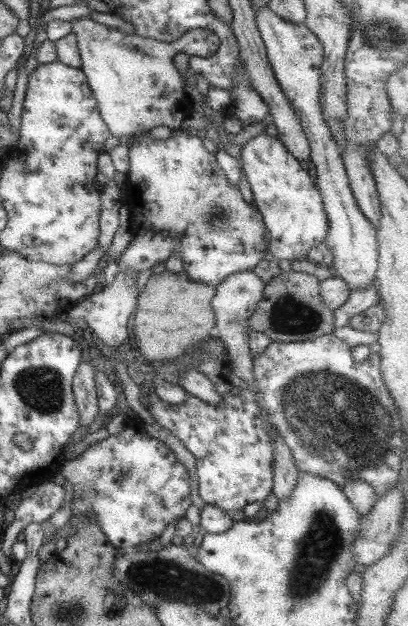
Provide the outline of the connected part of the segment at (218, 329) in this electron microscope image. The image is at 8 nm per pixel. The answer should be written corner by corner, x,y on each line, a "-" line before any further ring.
253,271
230,274
216,287
215,297
211,300
215,315
212,335
218,337
226,346
228,358
232,363
233,374
245,382
253,382
253,355
250,352
249,319
264,296
263,280

